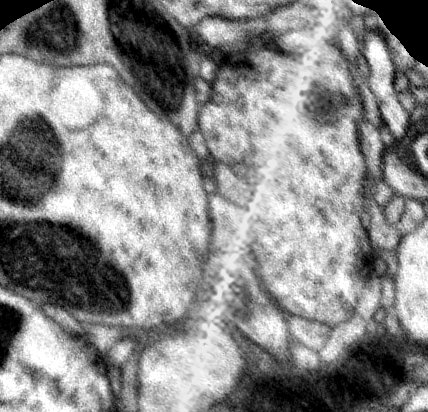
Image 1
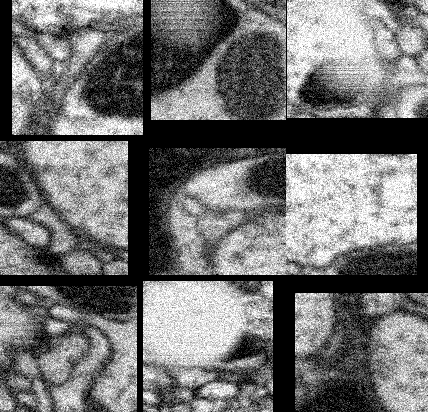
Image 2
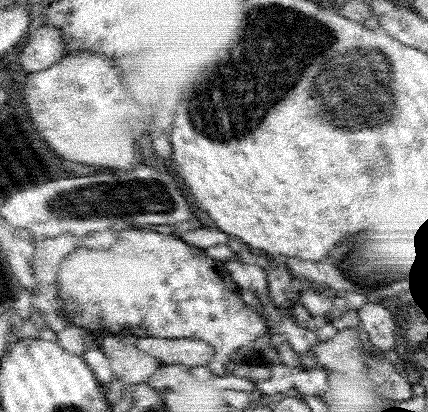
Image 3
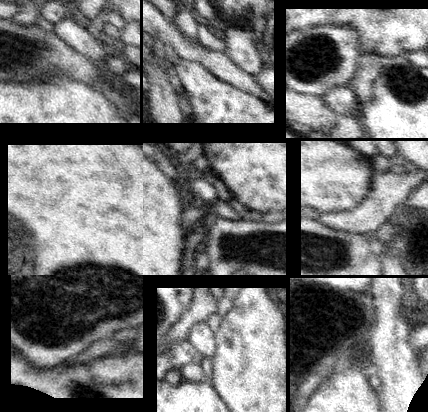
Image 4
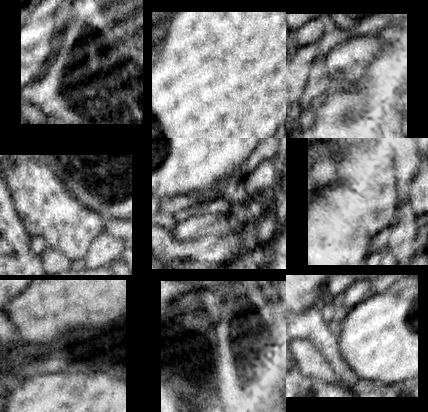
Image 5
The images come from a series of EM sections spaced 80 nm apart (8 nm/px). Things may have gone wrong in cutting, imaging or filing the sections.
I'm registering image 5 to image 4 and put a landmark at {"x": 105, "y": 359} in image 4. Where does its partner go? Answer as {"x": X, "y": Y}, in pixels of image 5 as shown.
{"x": 12, "y": 179}

